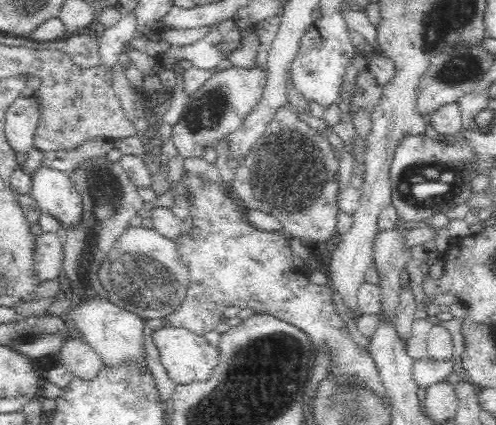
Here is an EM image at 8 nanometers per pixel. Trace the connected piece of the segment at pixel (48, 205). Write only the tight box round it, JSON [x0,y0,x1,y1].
[31,166,82,234]

